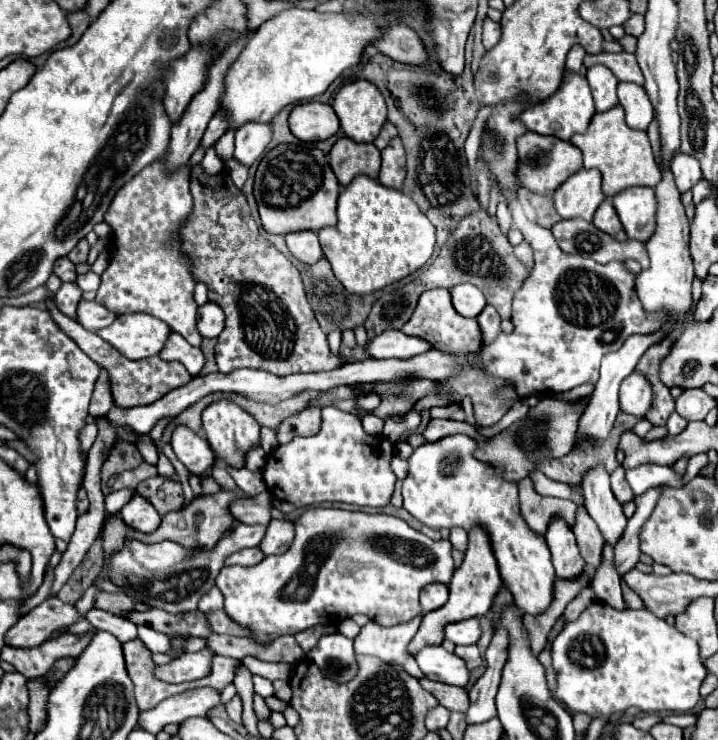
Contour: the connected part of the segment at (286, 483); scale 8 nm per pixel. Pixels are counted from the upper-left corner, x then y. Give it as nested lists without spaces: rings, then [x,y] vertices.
[[[324,408],[320,432],[308,438],[294,438],[292,442],[278,446],[274,452],[268,454],[262,474],[264,474],[266,488],[274,498],[292,502],[298,508],[320,504],[320,502],[348,502],[356,506],[380,508],[390,502],[390,496],[394,492],[396,476],[390,470],[392,456],[394,456],[394,444],[386,436],[366,434],[360,424],[360,418],[356,418],[354,414],[342,412],[338,408]]]

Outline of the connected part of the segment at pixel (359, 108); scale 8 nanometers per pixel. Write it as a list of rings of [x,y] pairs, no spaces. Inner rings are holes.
[[[368,80],[342,86],[332,108],[340,118],[340,128],[354,142],[374,142],[386,122],[386,102]]]

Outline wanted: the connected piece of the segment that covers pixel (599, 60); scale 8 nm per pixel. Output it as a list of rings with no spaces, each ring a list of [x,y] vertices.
[[[622,52],[622,54],[586,54],[584,58],[584,66],[590,68],[594,64],[602,64],[608,66],[614,76],[620,82],[634,82],[638,86],[644,86],[644,76],[640,74],[640,64],[636,62],[636,56],[630,52]]]

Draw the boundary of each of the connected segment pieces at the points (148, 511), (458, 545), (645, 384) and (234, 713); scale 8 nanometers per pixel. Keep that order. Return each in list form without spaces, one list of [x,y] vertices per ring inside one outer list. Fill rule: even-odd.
[[[134,494],[134,498],[120,510],[120,518],[126,526],[146,534],[160,526],[160,516],[156,514],[154,506],[146,498],[140,498],[140,494]]]
[[[454,528],[454,530],[450,532],[450,542],[452,542],[452,546],[454,546],[456,550],[466,552],[466,548],[468,548],[468,534],[464,534],[464,530]]]
[[[634,370],[620,386],[620,410],[634,416],[646,416],[652,406],[652,384],[648,376]]]
[[[238,694],[232,698],[232,702],[228,702],[228,704],[226,704],[226,712],[228,712],[228,716],[230,716],[230,718],[232,718],[236,724],[240,724],[242,700],[240,700],[240,696],[238,696]]]

